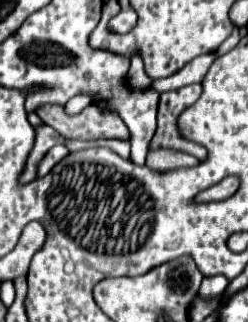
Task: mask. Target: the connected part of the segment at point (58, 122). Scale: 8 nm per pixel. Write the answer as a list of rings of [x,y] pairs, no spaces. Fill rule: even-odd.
[[[88,105],[80,115],[68,117],[64,107],[46,107],[38,109],[40,119],[54,127],[66,139],[82,139],[82,141],[96,141],[96,139],[124,139],[130,141],[130,131],[122,123],[122,119],[114,113],[102,113]]]

